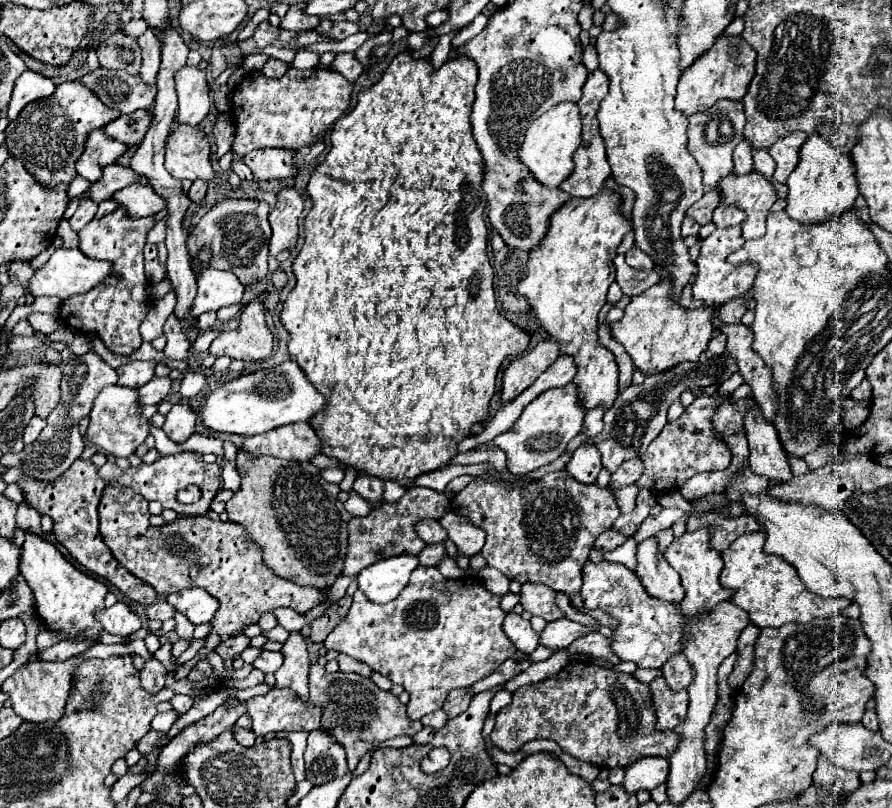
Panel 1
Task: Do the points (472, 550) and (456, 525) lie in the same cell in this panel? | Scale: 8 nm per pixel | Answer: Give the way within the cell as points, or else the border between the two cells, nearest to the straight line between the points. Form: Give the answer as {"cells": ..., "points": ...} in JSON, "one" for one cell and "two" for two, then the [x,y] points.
{"cells":"one","points":[[467,545]]}

